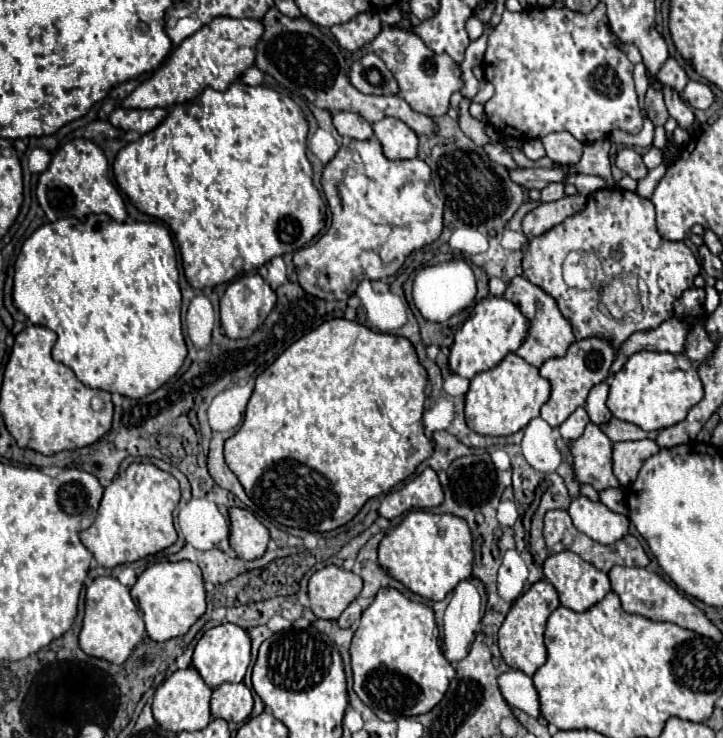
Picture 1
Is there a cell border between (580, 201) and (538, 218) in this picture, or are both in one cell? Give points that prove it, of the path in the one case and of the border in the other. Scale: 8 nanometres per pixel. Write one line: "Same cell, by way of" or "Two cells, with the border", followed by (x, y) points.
Same cell, by way of (567, 202), (563, 212)

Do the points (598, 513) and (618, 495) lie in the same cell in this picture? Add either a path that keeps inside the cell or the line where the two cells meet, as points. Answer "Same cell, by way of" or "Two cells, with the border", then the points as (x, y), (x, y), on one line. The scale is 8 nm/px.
Two cells, with the border (599, 501), (602, 502), (602, 504), (604, 504), (606, 508), (612, 510), (612, 512), (615, 512), (616, 514), (623, 514), (624, 516), (629, 517)

